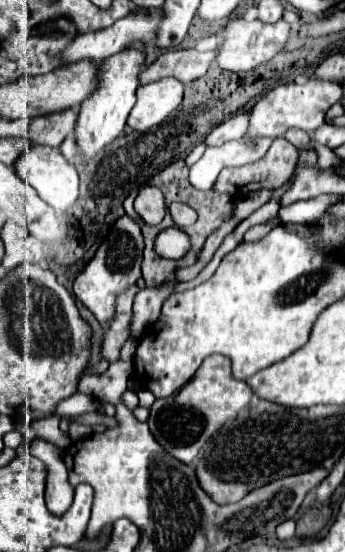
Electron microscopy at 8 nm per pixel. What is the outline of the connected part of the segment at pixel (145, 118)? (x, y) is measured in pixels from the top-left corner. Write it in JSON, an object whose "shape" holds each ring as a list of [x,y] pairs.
{"shape":[[[165,77],[137,89],[137,103],[127,119],[135,131],[147,131],[159,125],[183,99],[185,85],[175,77]]]}

